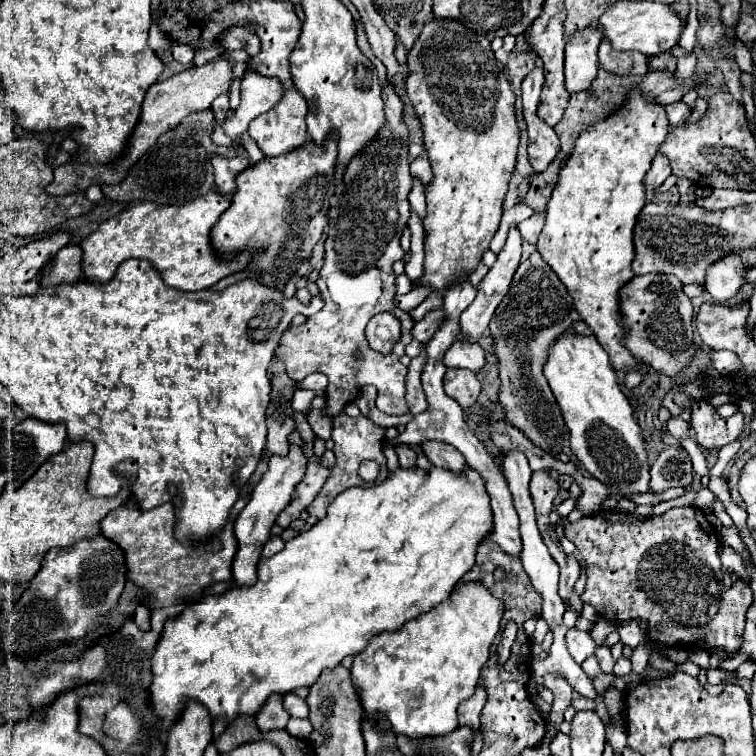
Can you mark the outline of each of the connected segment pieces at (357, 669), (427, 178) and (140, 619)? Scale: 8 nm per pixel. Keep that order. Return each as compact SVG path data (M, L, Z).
M463 583L463 587L455 587L451 597L439 607L433 607L429 613L413 619L403 627L403 631L395 633L379 633L369 645L355 657L351 667L353 683L359 689L359 697L365 713L383 713L391 725L395 735L407 735L411 739L423 735L447 735L457 723L457 705L469 699L479 681L481 669L489 659L489 647L499 631L501 617L505 605L501 599L493 597L483 583Z
M427 153L423 157L417 157L411 161L411 175L413 177L419 177L419 181L423 183L423 191L427 191L427 185L431 183L433 179L433 173L431 173L431 165L427 161Z
M137 605L133 619L135 619L135 625L137 625L139 629L143 629L143 631L149 631L149 629L151 629L151 623L149 623L149 619L151 619L151 611L149 611L149 607L145 607L145 605Z

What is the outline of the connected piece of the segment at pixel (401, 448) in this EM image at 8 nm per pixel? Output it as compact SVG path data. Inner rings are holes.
M401 443L401 445L397 445L395 447L395 451L397 451L397 457L399 457L399 465L401 467L415 467L415 451L411 449L411 445L405 445L405 443Z

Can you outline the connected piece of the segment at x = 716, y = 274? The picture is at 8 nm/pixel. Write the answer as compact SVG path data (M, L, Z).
M725 255L713 267L707 267L707 285L705 289L719 301L725 303L733 299L739 287L745 283L745 265L741 263L739 255Z

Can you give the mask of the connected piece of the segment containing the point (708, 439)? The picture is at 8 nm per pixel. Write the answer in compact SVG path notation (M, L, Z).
M691 401L693 417L691 425L695 431L695 441L711 451L721 449L723 445L735 441L743 431L743 415L737 413L729 419L721 419L707 401Z

